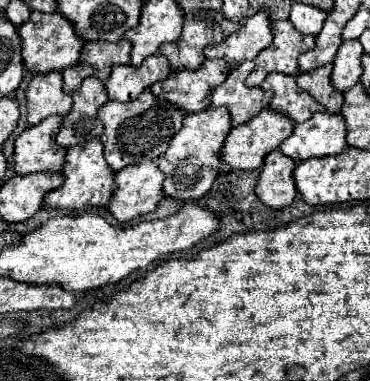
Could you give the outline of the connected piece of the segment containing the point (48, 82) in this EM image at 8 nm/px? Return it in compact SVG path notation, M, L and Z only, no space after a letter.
M62 73L34 75L26 87L26 107L28 125L38 125L50 115L66 115L72 107L72 97L62 91Z

